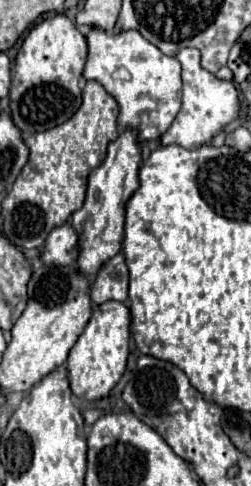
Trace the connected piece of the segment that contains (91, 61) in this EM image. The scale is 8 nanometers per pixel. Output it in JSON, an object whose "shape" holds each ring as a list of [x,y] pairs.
{"shape":[[[91,28],[87,34],[89,56],[83,76],[99,82],[119,104],[119,130],[135,130],[139,142],[157,140],[167,132],[181,108],[181,66],[175,58],[165,56],[157,46],[147,42],[137,30],[107,34]]]}

